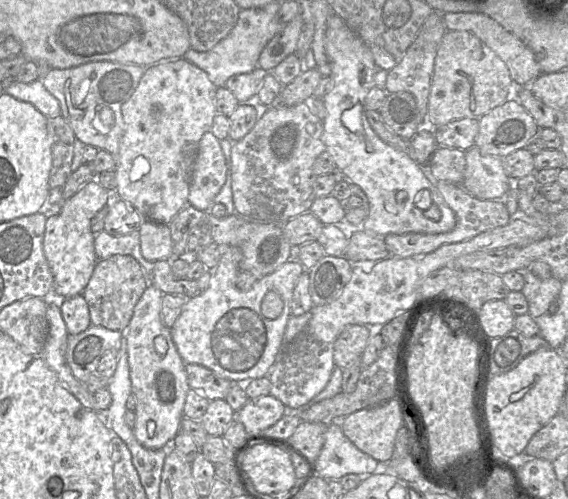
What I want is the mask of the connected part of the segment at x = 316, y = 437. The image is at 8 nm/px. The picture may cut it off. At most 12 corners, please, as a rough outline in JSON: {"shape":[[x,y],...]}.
{"shape":[[301,422],[284,440],[309,462],[316,460],[328,423]]}

